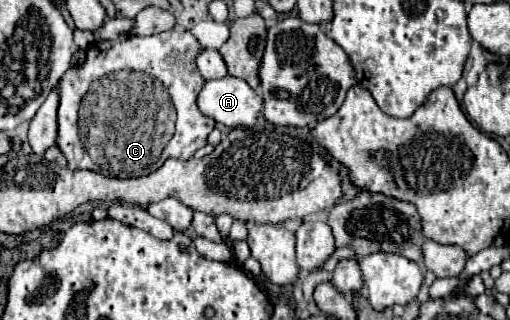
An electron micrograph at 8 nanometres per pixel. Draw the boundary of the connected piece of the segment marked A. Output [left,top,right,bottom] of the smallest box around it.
[199,77,263,127]

